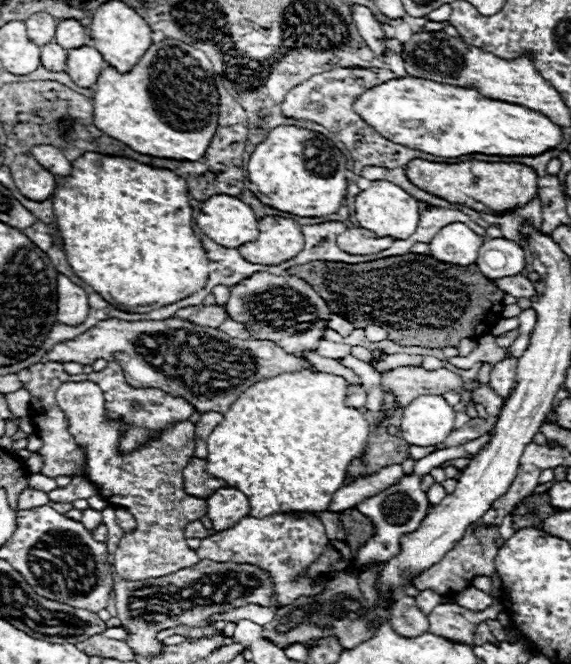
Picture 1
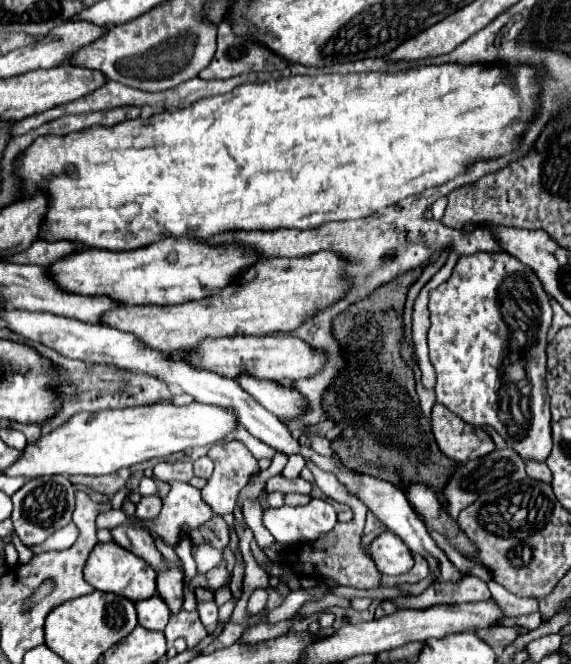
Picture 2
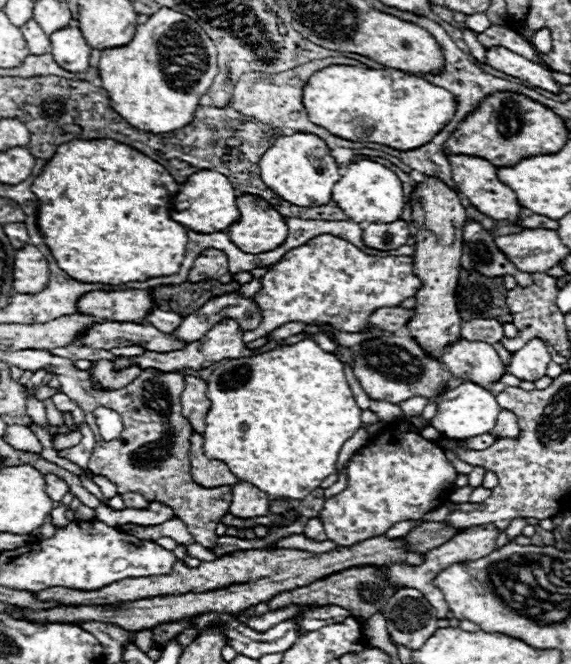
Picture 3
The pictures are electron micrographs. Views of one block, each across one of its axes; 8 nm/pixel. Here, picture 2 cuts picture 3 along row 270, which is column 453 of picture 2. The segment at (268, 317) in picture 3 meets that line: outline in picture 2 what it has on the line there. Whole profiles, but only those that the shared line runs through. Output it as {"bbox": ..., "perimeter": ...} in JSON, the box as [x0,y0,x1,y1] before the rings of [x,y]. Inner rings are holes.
{"bbox":[430,252,552,460],"perimeter":[[[506,252],[464,254],[452,270],[452,276],[430,292],[430,360],[436,368],[436,402],[460,416],[472,426],[494,428],[524,460],[546,460],[552,450],[550,398],[546,392],[546,346],[552,324],[550,296],[544,292],[538,276],[518,258]],[[512,364],[522,364],[526,378],[512,374]]]}

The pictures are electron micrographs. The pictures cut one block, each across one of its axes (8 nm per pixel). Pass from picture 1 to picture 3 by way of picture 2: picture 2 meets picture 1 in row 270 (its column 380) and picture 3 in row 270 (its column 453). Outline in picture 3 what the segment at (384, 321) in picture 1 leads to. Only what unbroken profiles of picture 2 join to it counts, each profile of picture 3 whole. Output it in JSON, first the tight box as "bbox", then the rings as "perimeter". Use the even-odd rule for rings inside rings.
{"bbox":[456,270,512,324],"perimeter":[[[460,270],[456,286],[456,304],[462,320],[474,318],[496,318],[502,324],[512,322],[506,310],[506,288],[504,278],[486,278],[474,270]]]}

